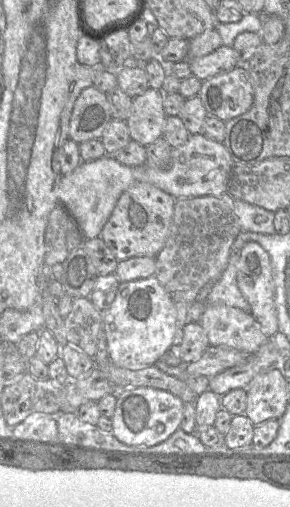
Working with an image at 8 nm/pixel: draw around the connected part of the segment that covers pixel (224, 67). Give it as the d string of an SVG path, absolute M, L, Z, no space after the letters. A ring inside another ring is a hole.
M224 45L208 55L189 61L191 74L201 81L229 71L240 64L236 51Z

